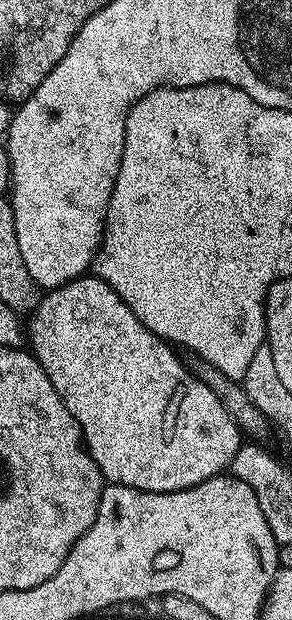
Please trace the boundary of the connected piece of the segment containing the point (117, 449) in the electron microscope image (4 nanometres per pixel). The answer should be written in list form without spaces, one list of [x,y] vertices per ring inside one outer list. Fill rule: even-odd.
[[[84,274],[70,284],[62,284],[60,288],[50,289],[40,299],[34,312],[30,313],[29,320],[31,325],[28,323],[25,328],[25,336],[29,344],[31,340],[29,351],[37,363],[43,367],[45,374],[49,374],[49,382],[53,382],[61,402],[65,402],[69,414],[73,414],[73,418],[79,423],[79,431],[83,434],[87,453],[101,470],[104,481],[120,484],[126,488],[136,488],[142,492],[176,492],[197,486],[214,476],[222,476],[230,469],[241,443],[241,433],[229,410],[225,410],[217,394],[213,394],[213,390],[209,390],[205,382],[195,377],[190,367],[186,368],[183,365],[182,358],[178,356],[180,353],[168,341],[160,340],[149,331],[137,318],[137,314],[133,314],[133,310],[125,306],[123,299],[100,276]]]

